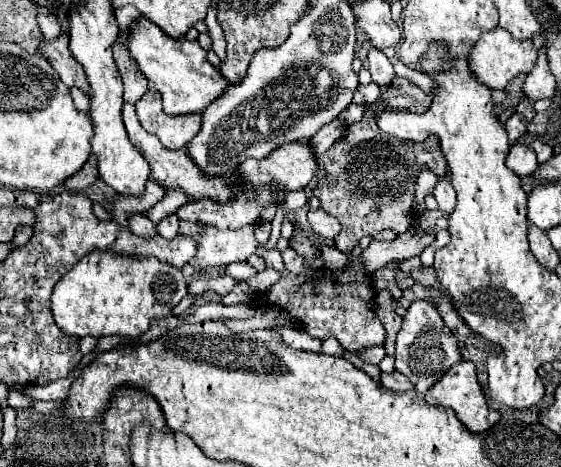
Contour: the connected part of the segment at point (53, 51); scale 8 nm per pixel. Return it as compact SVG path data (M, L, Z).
M61 34L57 40L47 42L43 40L39 46L39 54L43 54L49 64L57 70L57 74L61 76L63 84L67 84L69 88L77 86L81 88L87 96L91 96L89 90L89 82L87 82L87 74L83 74L83 66L79 66L79 62L75 62L71 50L69 50L69 40L65 34Z

